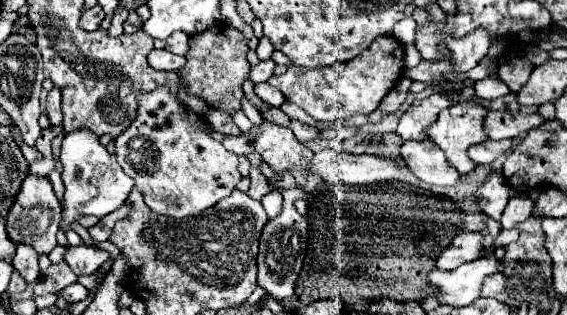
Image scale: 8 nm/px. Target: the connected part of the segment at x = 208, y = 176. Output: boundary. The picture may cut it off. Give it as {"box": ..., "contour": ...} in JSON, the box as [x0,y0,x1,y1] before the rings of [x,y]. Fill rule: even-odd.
{"box":[115,86,241,218],"contour":[[[157,86],[151,92],[141,92],[137,96],[137,118],[131,122],[131,126],[121,132],[115,138],[115,156],[125,170],[127,176],[135,180],[135,186],[141,190],[145,204],[163,216],[171,218],[185,218],[185,216],[197,216],[209,206],[215,206],[219,200],[227,198],[237,182],[241,180],[239,174],[239,156],[225,150],[225,146],[215,140],[205,126],[203,116],[197,116],[191,112],[177,94],[173,94],[167,86]]]}

